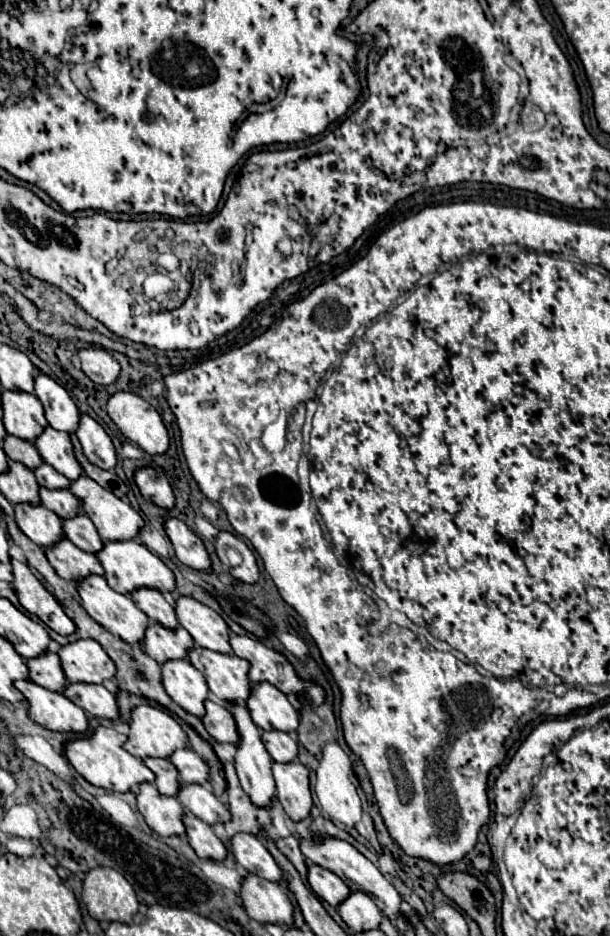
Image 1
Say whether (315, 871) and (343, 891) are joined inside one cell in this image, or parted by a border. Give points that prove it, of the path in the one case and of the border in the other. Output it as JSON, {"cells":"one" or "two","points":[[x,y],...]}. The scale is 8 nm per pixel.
{"cells":"one","points":[[315,877],[337,892]]}

